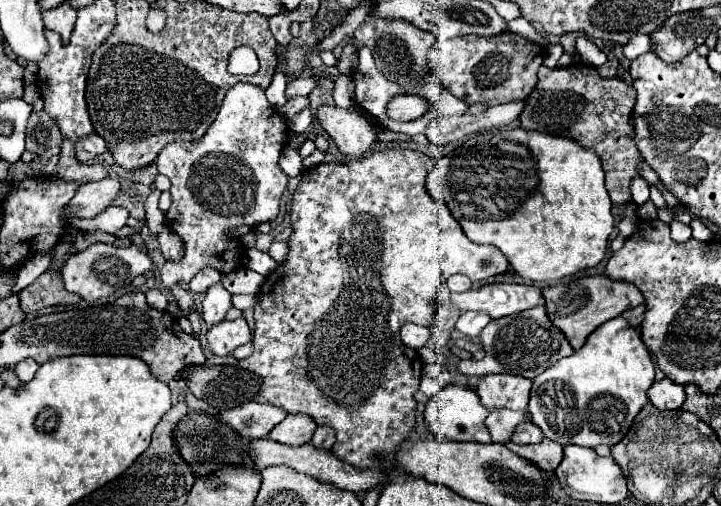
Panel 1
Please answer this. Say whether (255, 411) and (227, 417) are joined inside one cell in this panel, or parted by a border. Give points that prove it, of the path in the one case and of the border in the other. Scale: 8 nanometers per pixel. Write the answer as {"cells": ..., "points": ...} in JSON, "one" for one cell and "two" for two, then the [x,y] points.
{"cells":"one","points":[[255,410]]}

